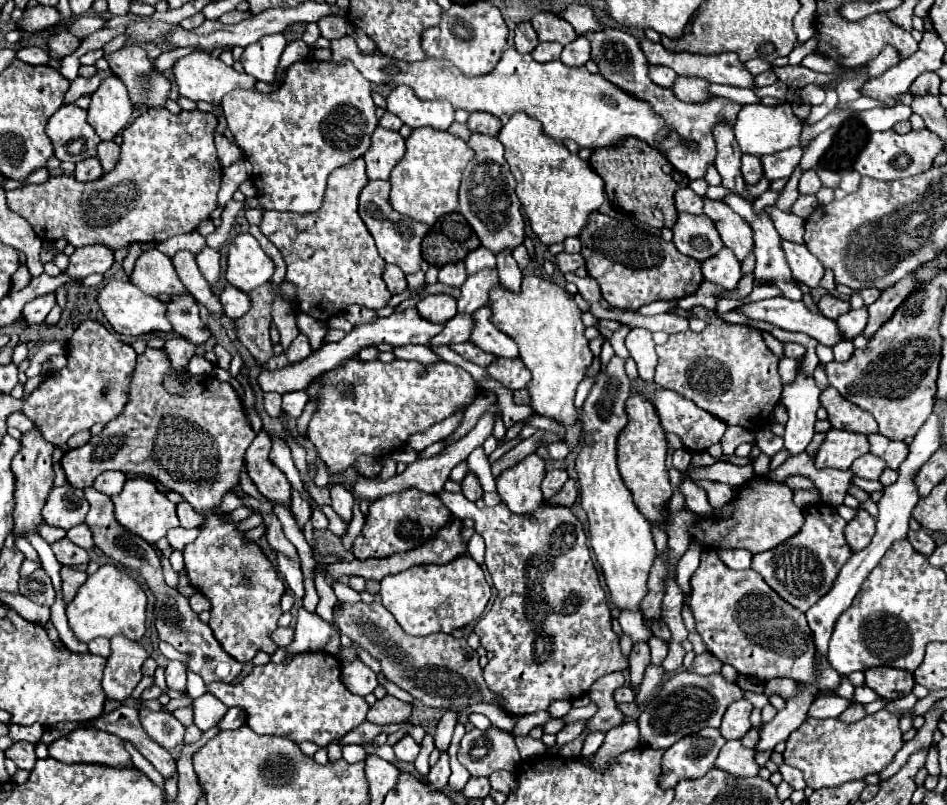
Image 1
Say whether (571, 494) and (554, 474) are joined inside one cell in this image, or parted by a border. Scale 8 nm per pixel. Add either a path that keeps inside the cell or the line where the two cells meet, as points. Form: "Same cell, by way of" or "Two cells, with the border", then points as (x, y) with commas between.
Two cells, with the border (544, 500), (549, 500), (553, 495), (557, 495), (570, 479)

